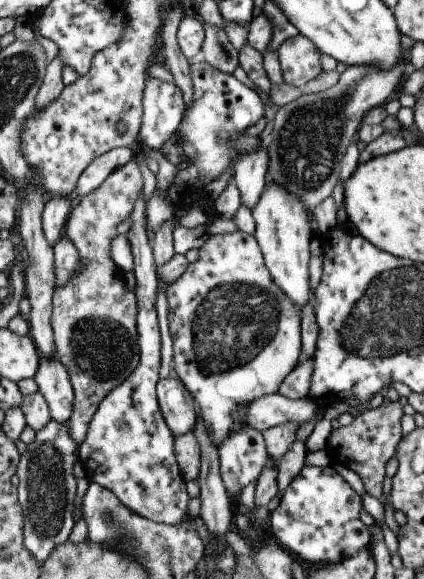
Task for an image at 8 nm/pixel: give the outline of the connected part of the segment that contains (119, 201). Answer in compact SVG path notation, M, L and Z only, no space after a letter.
M135 159L113 170L94 190L85 194L74 208L69 210L65 225L65 237L78 251L81 268L63 286L54 289L51 298L51 321L55 356L67 367L73 390L72 410L67 420L70 436L79 445L87 433L87 426L99 402L120 384L137 365L138 345L136 334L137 300L133 291L125 288L123 272L112 262L109 246L117 235L116 225L122 222L132 210L135 198L141 192L142 178Z

